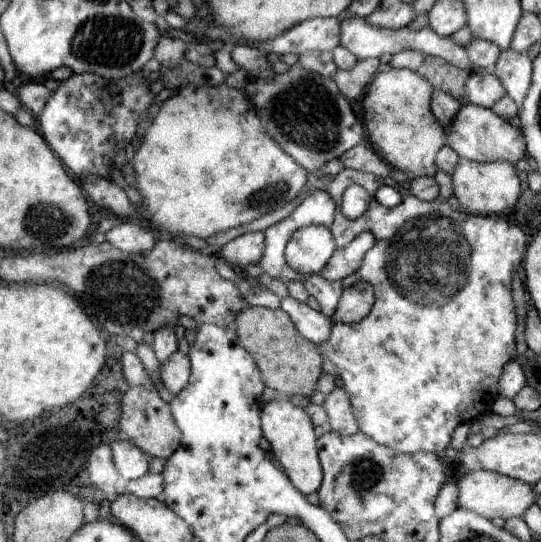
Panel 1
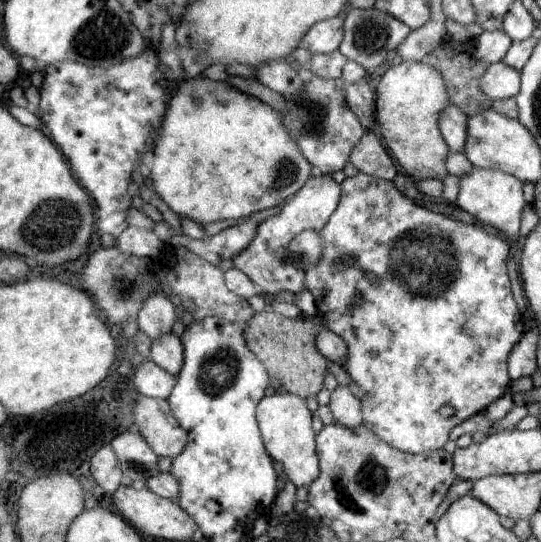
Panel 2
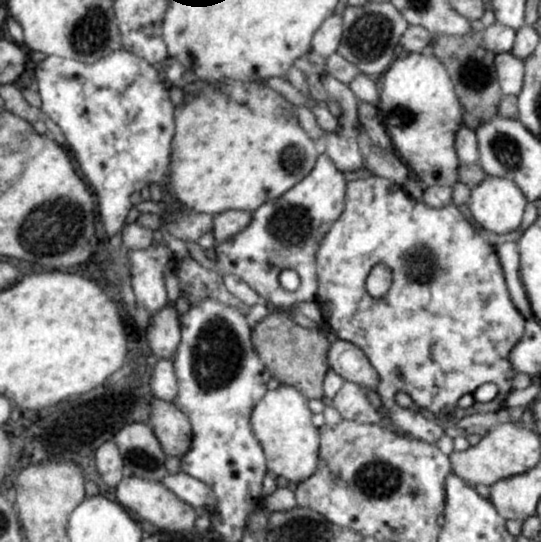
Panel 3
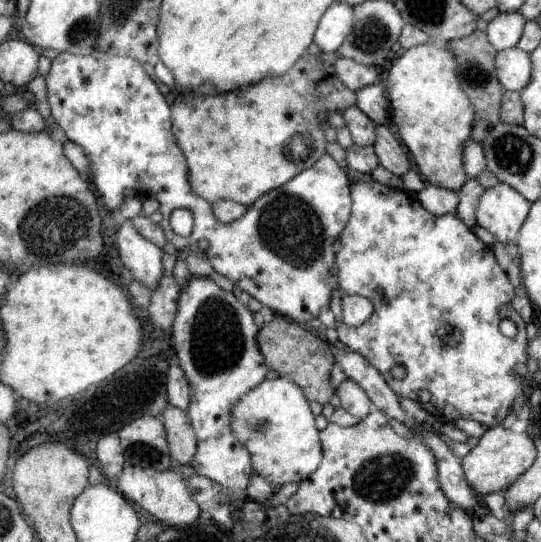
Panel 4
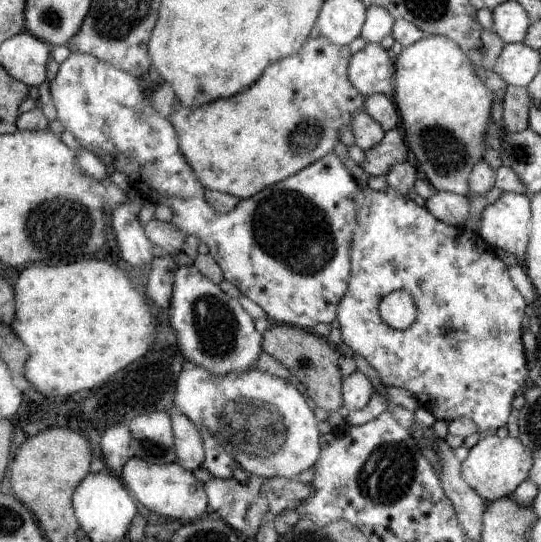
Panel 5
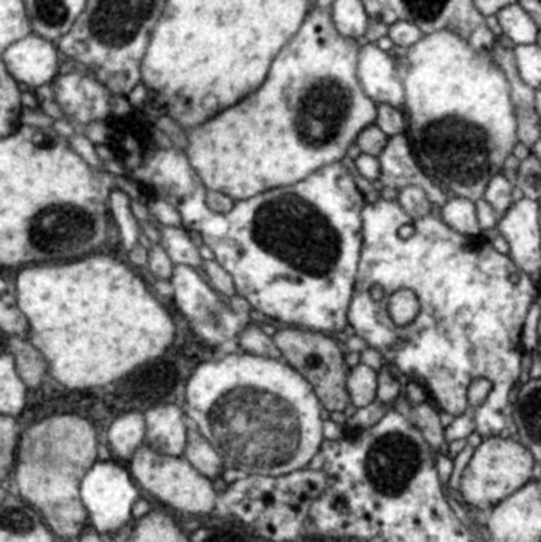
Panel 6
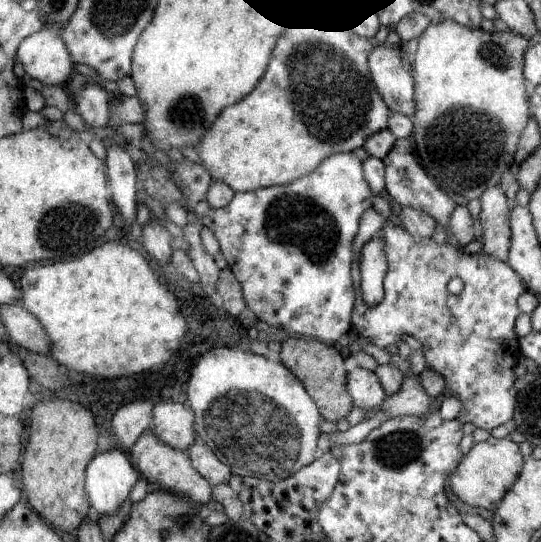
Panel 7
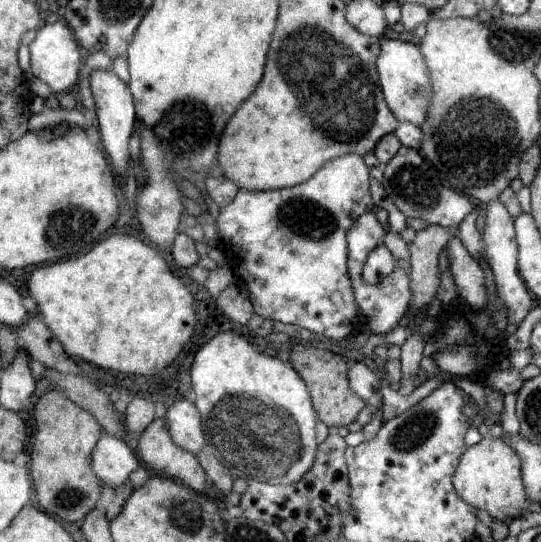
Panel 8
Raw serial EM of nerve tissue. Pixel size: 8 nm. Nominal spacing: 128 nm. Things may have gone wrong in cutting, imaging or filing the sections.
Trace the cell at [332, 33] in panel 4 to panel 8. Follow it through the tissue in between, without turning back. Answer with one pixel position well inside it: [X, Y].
[368, 16]

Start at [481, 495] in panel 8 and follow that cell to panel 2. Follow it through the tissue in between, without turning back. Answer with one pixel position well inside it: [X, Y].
[514, 453]

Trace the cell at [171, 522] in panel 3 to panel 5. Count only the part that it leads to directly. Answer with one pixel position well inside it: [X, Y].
[171, 490]

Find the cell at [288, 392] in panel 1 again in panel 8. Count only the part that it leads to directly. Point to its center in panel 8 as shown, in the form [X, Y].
[337, 403]

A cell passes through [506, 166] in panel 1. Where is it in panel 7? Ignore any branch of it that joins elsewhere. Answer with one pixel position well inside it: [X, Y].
[527, 257]

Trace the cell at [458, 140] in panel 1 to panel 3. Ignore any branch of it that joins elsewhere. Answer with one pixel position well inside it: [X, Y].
[509, 151]

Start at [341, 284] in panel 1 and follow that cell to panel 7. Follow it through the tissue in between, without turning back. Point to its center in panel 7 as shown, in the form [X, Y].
[469, 338]

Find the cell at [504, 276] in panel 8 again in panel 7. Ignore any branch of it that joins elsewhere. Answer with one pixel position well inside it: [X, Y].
[496, 211]

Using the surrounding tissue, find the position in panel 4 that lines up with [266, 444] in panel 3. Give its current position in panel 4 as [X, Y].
[266, 444]

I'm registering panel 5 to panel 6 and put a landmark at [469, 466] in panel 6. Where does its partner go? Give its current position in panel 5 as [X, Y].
[466, 464]

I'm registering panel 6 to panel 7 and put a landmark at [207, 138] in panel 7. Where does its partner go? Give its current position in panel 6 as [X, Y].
[208, 143]

